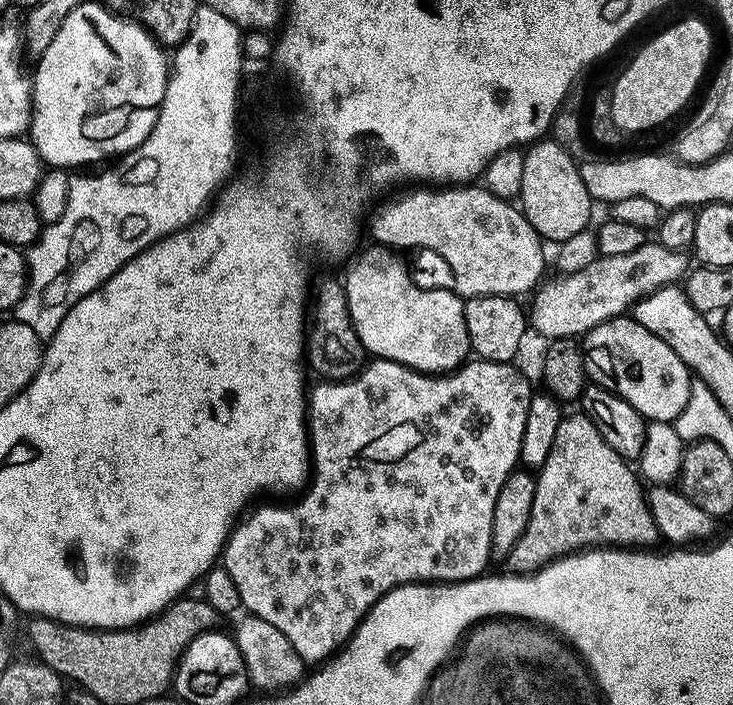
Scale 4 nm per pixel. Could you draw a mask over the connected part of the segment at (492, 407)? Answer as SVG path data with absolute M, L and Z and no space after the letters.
M373 359L352 380L318 384L317 388L315 385L311 389L308 402L314 475L306 491L299 497L301 500L297 504L288 504L285 508L257 507L256 513L253 511L245 515L232 529L222 557L222 566L228 571L238 590L243 611L246 610L248 616L257 616L262 622L270 622L274 630L282 630L290 646L298 650L308 666L320 666L331 661L344 645L351 642L352 633L358 630L373 606L395 588L404 588L407 584L462 584L466 580L478 580L489 571L488 563L493 563L494 560L494 506L498 506L498 493L502 486L506 486L506 478L510 478L510 474L517 471L521 463L523 434L526 432L527 415L534 395L531 382L516 366L491 364L488 360L481 359L465 364L458 372L437 377L425 376L423 372L415 372L398 362Z

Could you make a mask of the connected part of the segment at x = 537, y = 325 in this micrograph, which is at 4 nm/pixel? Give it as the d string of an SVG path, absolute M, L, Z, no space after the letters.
M647 242L640 249L634 250L630 254L622 254L621 257L601 255L598 262L586 266L580 272L556 278L553 284L545 283L535 293L536 301L532 304L532 312L530 308L531 327L538 335L545 336L548 342L582 338L598 326L631 313L634 306L645 297L653 295L663 288L679 285L690 272L686 257L688 256L683 251L675 252L659 242Z

